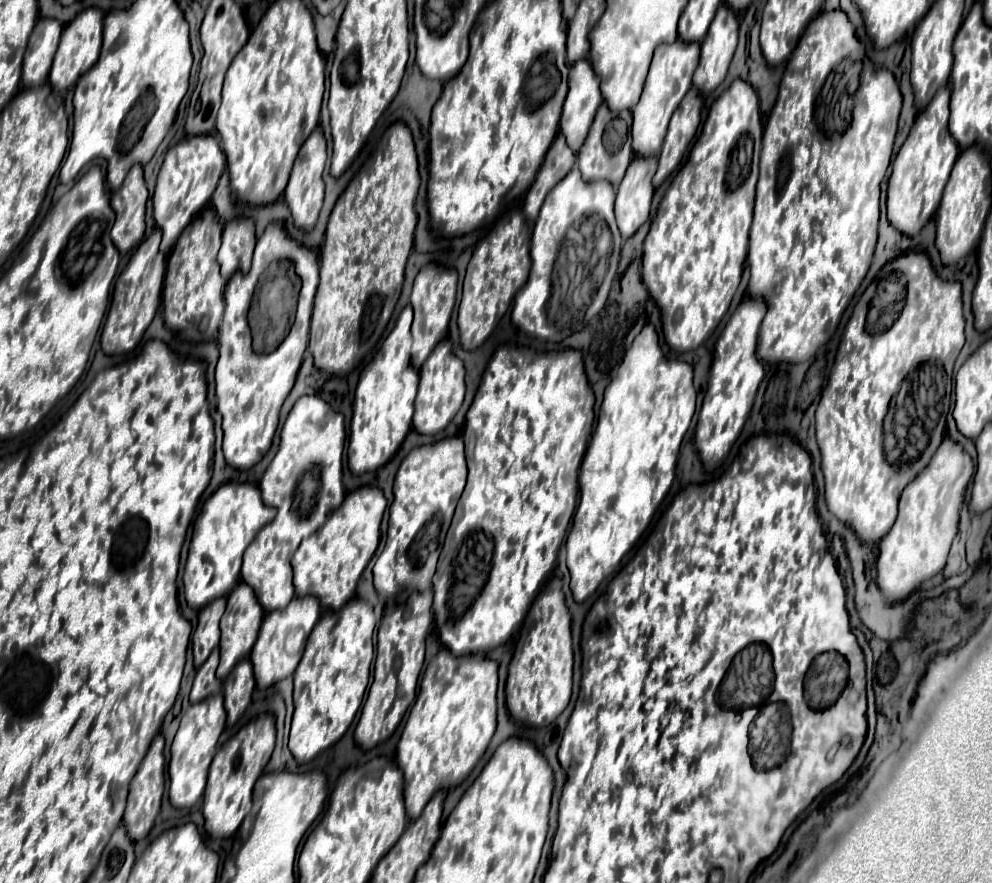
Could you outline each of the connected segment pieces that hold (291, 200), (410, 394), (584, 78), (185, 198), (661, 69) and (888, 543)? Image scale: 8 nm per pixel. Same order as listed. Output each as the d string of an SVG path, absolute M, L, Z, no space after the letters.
M317 128L309 138L307 142L301 146L301 152L295 160L295 166L293 166L293 172L291 172L291 180L287 184L287 190L285 190L285 202L293 214L293 220L295 220L295 226L305 230L305 232L311 232L317 224L317 218L319 218L319 212L321 212L321 206L323 206L323 168L325 168L325 160L327 160L327 152L325 152L325 138L323 138L323 132L321 128Z
M407 306L401 312L391 334L385 338L381 350L361 372L355 392L353 420L351 420L351 434L347 448L349 470L357 476L385 466L399 450L399 446L403 444L405 436L411 430L413 400L417 396L417 384L419 384L419 374L411 366L411 354L409 354L411 320L413 320L413 310L411 306Z
M579 60L573 64L569 74L569 92L563 104L561 116L561 134L565 136L569 148L577 154L589 128L593 124L593 116L601 106L603 96L599 92L599 80L589 64L589 60Z
M193 136L181 140L177 146L169 148L165 162L157 176L157 186L153 194L153 218L163 234L161 252L169 254L179 234L195 220L197 212L211 200L215 186L225 170L225 154L219 146L217 136Z
M677 40L673 44L661 44L655 50L641 100L633 108L633 152L635 156L659 156L671 114L675 112L675 108L679 106L683 96L691 88L691 78L697 68L699 52L701 52L699 44L685 44L683 40Z
M945 438L929 466L903 490L899 500L899 516L891 532L879 544L877 586L887 602L895 604L905 600L921 586L921 582L933 578L945 568L951 542L957 534L963 492L971 476L971 456L957 442Z

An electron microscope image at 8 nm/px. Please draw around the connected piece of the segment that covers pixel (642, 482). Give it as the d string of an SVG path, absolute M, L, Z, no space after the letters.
M647 324L627 350L617 376L605 390L597 428L579 470L581 498L567 538L567 568L571 572L571 592L575 602L587 600L587 596L593 594L597 586L615 572L623 556L637 544L651 524L657 508L673 484L677 454L695 414L695 398L697 392L693 388L693 368L683 361L665 358L657 344L653 326Z

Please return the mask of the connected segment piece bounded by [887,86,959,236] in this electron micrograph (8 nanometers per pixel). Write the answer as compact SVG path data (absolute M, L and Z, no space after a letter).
M943 86L941 92L931 100L929 108L921 112L899 150L897 158L893 160L893 174L889 178L889 190L887 190L887 218L891 226L895 226L905 236L917 236L921 228L933 220L943 188L949 180L951 168L959 156L957 142L947 132L947 120L949 120L949 88Z

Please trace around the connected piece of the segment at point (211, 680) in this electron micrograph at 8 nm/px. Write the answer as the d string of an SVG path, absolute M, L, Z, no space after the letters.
M215 648L207 658L207 662L197 670L197 676L189 694L191 704L197 704L197 700L203 700L213 692L221 692L221 680L215 676L217 664L219 664L219 648Z

